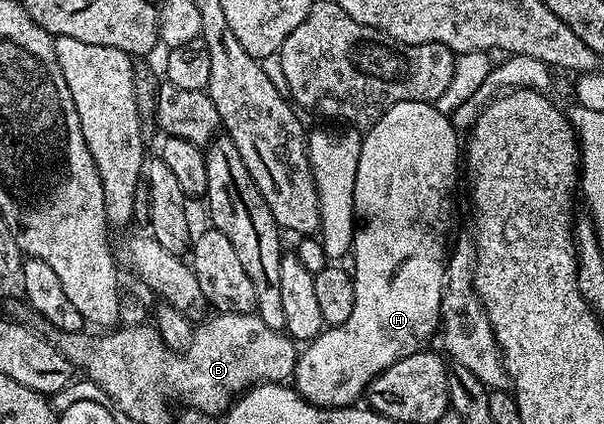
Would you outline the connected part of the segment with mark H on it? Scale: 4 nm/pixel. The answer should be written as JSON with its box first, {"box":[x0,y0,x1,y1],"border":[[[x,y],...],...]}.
{"box":[291,102,459,408],"border":[[[399,102],[391,106],[380,116],[373,127],[364,133],[361,142],[361,153],[359,154],[359,170],[355,174],[355,202],[353,209],[357,211],[357,233],[353,239],[353,254],[356,261],[356,273],[353,275],[355,286],[355,306],[343,322],[334,328],[326,327],[315,339],[308,341],[300,349],[297,357],[297,365],[291,377],[292,387],[307,402],[311,402],[320,408],[348,408],[356,405],[357,400],[366,395],[371,381],[387,366],[395,366],[403,358],[422,351],[429,339],[438,335],[441,326],[441,299],[445,289],[445,265],[447,263],[447,247],[445,248],[445,235],[453,224],[453,187],[457,184],[457,138],[459,132],[453,128],[448,115],[445,115],[435,108],[432,103],[423,102]]]}

